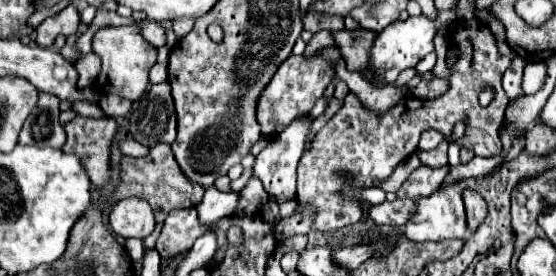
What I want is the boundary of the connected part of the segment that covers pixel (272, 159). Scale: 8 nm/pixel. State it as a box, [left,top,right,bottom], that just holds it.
[253,114,313,204]

